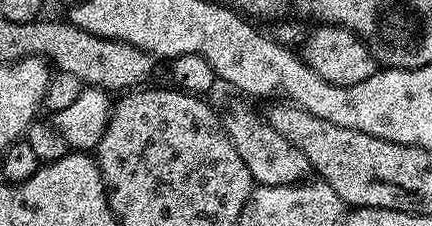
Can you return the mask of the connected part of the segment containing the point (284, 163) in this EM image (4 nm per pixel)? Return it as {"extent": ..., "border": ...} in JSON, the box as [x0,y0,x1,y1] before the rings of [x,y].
{"extent":[221,101,309,186],"border":[[[239,101],[243,102],[231,102],[221,110],[221,117],[225,132],[233,148],[237,148],[237,156],[245,160],[245,168],[249,168],[252,179],[261,186],[291,186],[294,182],[304,181],[309,174],[305,152],[301,152],[301,148],[293,148],[277,128],[267,123],[262,113],[258,114],[250,106],[250,101]]]}

